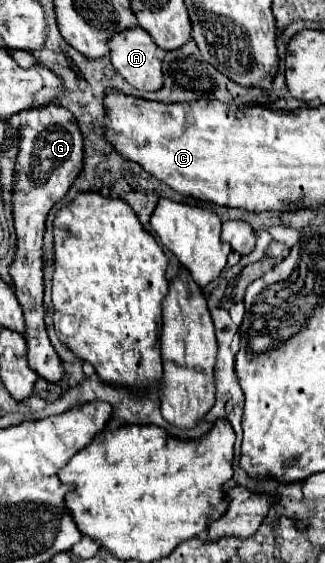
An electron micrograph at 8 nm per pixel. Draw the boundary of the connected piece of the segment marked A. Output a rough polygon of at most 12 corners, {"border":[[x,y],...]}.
{"border":[[142,29],[110,39],[114,69],[140,91],[164,87],[164,51]]}

